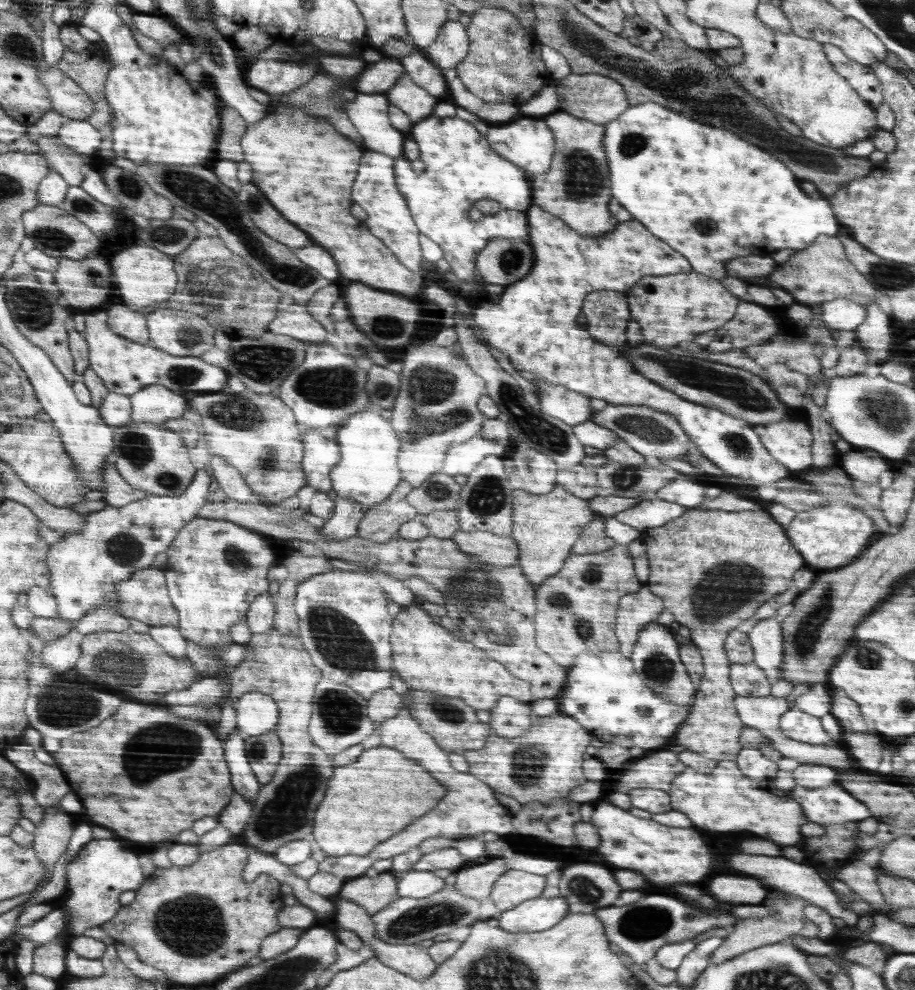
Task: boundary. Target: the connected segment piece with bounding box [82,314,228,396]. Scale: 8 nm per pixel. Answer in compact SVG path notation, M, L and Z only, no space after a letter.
M86 314L86 330L82 336L89 347L89 366L102 380L109 392L133 395L142 388L160 385L172 389L175 393L218 392L224 388L228 376L222 368L206 364L200 357L174 356L152 345L144 345L118 337L106 320Z

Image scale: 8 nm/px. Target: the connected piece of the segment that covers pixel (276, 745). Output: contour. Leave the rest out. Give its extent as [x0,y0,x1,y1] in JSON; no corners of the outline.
[245,730,284,785]

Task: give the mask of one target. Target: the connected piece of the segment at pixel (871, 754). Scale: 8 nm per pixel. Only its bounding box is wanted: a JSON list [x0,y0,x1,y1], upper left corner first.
[844,732,882,770]

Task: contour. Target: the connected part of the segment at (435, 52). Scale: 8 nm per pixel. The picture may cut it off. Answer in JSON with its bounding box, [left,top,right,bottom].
[423,21,469,71]

